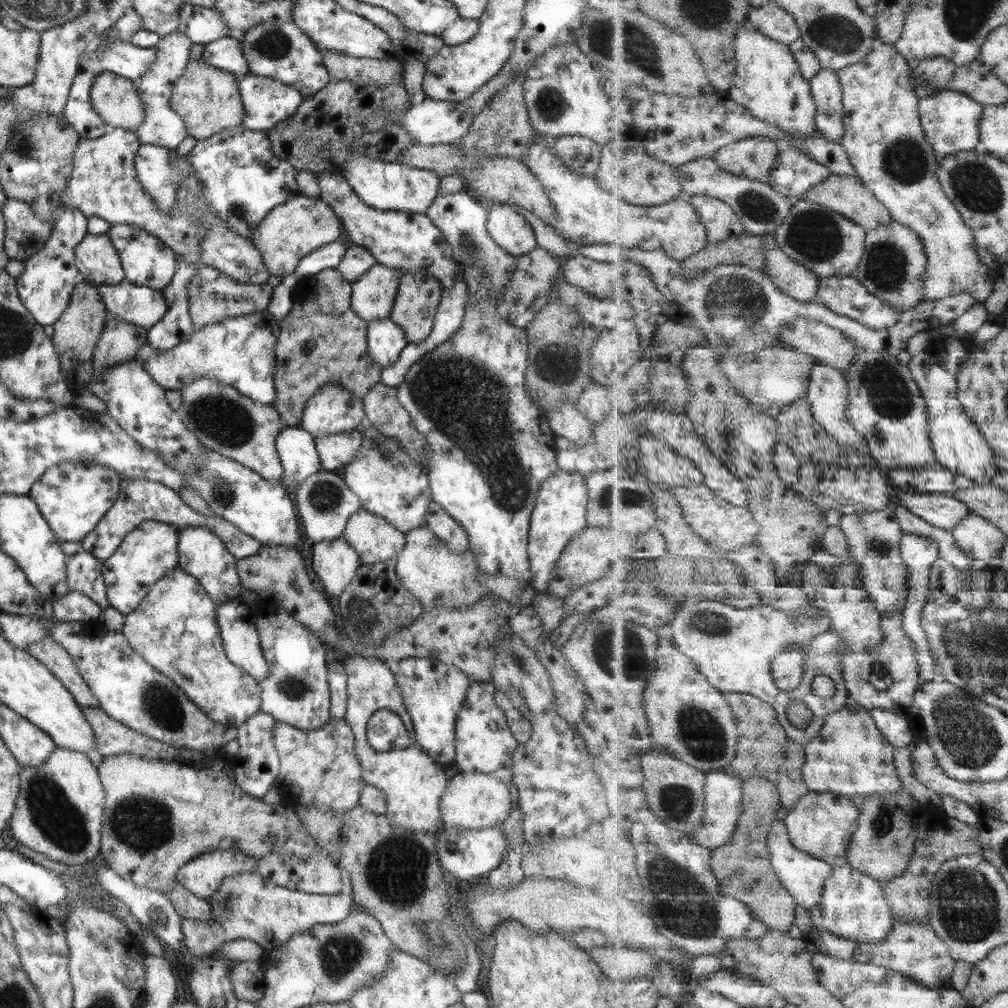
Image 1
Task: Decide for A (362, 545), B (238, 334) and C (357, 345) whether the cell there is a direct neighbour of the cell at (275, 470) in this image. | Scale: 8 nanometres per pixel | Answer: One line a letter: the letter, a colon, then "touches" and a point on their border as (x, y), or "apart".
A: apart
B: touches (226, 385)
C: touches (277, 414)

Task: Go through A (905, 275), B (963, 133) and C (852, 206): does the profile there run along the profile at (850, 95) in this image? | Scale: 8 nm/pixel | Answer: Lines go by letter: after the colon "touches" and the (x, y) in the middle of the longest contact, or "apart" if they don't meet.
A: touches (925, 251)
B: touches (923, 127)
C: touches (878, 200)

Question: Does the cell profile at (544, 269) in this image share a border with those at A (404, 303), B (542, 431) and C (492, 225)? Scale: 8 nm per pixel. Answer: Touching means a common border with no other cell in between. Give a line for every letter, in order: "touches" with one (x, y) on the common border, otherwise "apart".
A: apart
B: touches (513, 325)
C: touches (526, 253)

